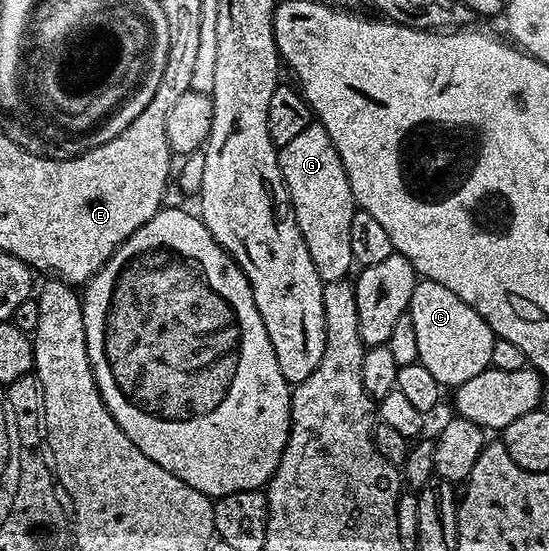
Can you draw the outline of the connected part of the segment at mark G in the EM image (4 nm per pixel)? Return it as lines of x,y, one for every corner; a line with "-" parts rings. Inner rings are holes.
318,123
308,125
306,131
290,139
290,143
279,146
278,156
282,179
288,188
302,239
306,239
306,251
310,251
310,259
314,259
318,275
326,283
345,280
354,269
350,223
358,206
350,191
346,167
342,167
342,159
330,135
326,135
326,127

